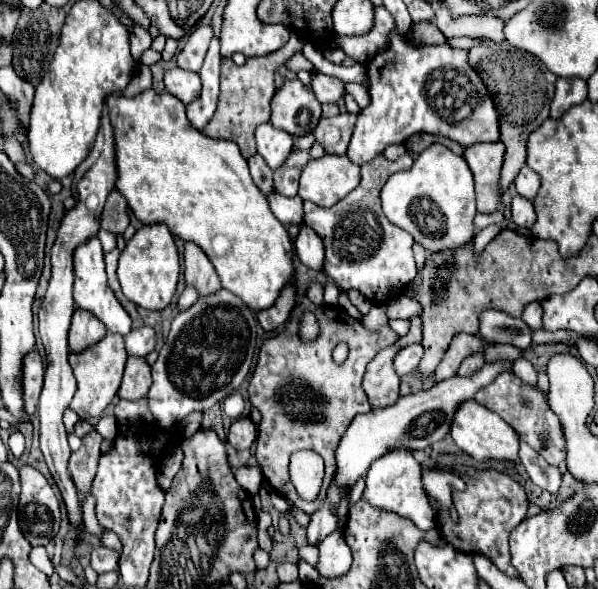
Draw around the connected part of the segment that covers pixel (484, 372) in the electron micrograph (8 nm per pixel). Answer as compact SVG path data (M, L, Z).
M501 359L495 363L485 363L485 367L475 371L475 375L469 375L469 377L455 375L451 379L445 379L445 381L433 385L427 391L401 395L389 407L371 409L369 413L357 415L353 419L353 423L349 425L349 429L343 433L339 447L335 451L337 469L329 483L327 499L325 499L323 507L319 507L319 511L309 515L309 527L307 527L309 543L317 545L323 537L327 537L329 533L333 533L339 527L339 517L337 517L339 501L355 487L355 483L367 473L367 467L371 467L371 463L375 459L379 459L379 455L383 455L383 451L387 451L387 447L407 447L407 451L421 451L421 449L433 445L435 441L443 439L449 433L449 425L451 425L455 407L461 401L471 399L475 395L475 391L479 391L479 387L485 387L487 383L491 383L491 379L495 379L495 375L501 375L503 371L511 371L511 367L513 367L513 361L507 361L507 359Z

